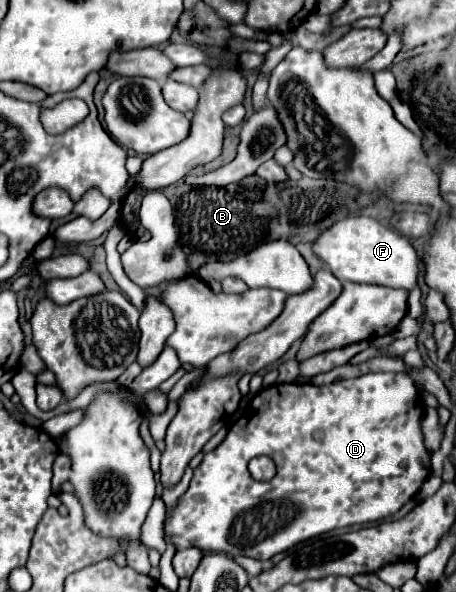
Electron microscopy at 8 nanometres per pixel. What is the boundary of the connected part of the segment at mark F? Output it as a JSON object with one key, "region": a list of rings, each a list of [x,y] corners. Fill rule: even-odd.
{"region":[[[349,216],[347,220],[339,220],[339,224],[333,224],[329,232],[319,236],[313,250],[341,282],[349,280],[359,284],[379,284],[389,288],[403,288],[407,292],[417,288],[419,258],[415,248],[403,234],[383,226],[373,218]]]}

